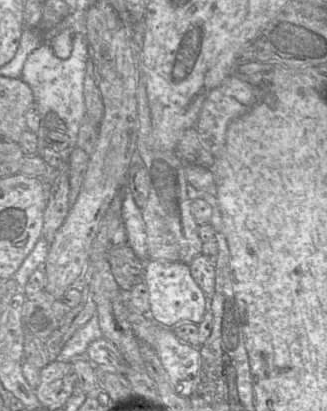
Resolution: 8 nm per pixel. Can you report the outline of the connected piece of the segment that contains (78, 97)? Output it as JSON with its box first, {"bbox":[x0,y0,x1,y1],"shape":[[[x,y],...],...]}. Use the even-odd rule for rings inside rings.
{"bbox":[21,27,89,162],"shape":[[[84,27],[84,31],[80,30],[74,34],[72,52],[67,59],[61,59],[57,57],[49,43],[49,40],[46,42],[43,41],[27,57],[21,74],[21,79],[30,86],[33,92],[34,102],[38,106],[41,120],[44,120],[46,114],[49,111],[54,111],[66,124],[67,127],[66,133],[70,139],[69,146],[65,152],[60,152],[60,153],[62,153],[66,157],[67,162],[69,154],[76,146],[79,129],[81,125],[85,122],[85,119],[87,119],[85,99],[84,99],[84,79],[85,79],[88,60],[89,60],[89,44],[87,41],[86,31]]]}

